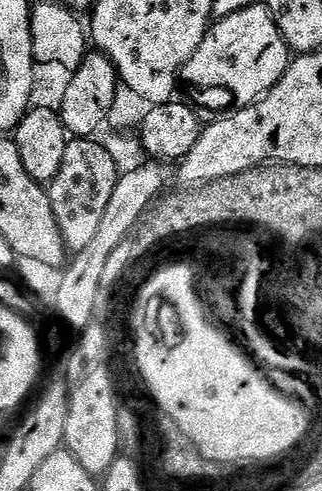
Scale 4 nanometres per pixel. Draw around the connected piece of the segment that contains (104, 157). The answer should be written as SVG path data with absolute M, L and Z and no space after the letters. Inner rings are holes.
M70 138L59 175L47 187L55 219L70 252L85 250L95 239L119 177L115 161L105 147L91 138Z

